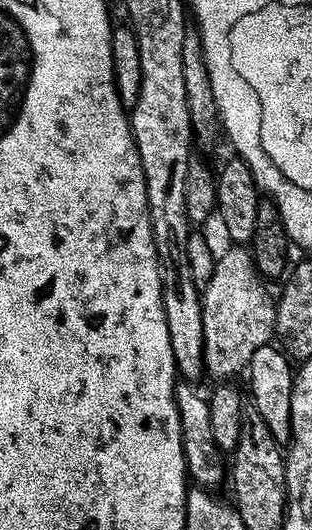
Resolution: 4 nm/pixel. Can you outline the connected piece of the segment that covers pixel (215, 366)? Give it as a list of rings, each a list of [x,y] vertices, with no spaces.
[[[229,245],[225,252],[216,256],[217,264],[213,276],[207,286],[203,288],[203,357],[205,358],[206,376],[210,375],[213,381],[229,381],[248,368],[251,357],[255,352],[270,346],[275,335],[277,325],[277,308],[274,296],[269,296],[266,280],[257,271],[253,264],[252,250],[241,245]]]

